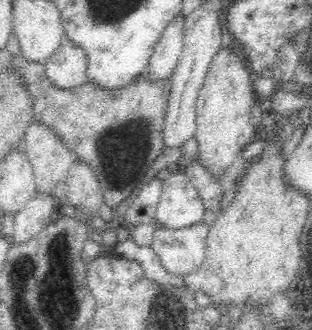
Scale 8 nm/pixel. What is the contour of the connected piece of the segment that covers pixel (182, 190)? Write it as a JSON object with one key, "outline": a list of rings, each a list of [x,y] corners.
{"outline":[[[184,171],[171,174],[161,184],[162,192],[154,212],[157,222],[169,230],[185,230],[202,222],[207,210]]]}

